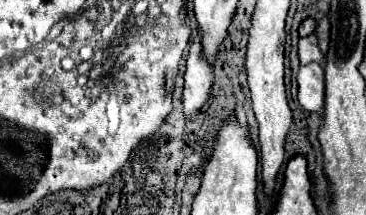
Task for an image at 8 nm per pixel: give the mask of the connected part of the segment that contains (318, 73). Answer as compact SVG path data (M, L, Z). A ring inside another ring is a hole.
M317 62L299 66L297 84L299 84L299 104L309 112L321 112L325 100L325 78L323 66Z

